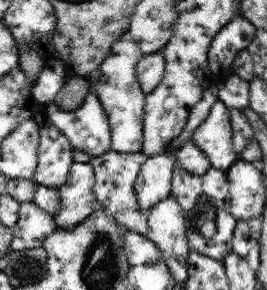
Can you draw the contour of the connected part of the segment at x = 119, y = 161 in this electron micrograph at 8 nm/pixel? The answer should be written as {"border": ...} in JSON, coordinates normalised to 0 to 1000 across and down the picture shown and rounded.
{"border":[[[416,514],[404,528],[333,552],[356,607],[352,669],[367,714],[393,721],[472,790],[539,814],[551,814],[558,793],[554,734],[521,717],[506,666],[506,628],[524,583],[532,583],[532,562],[554,545],[532,524],[449,528]]]}

